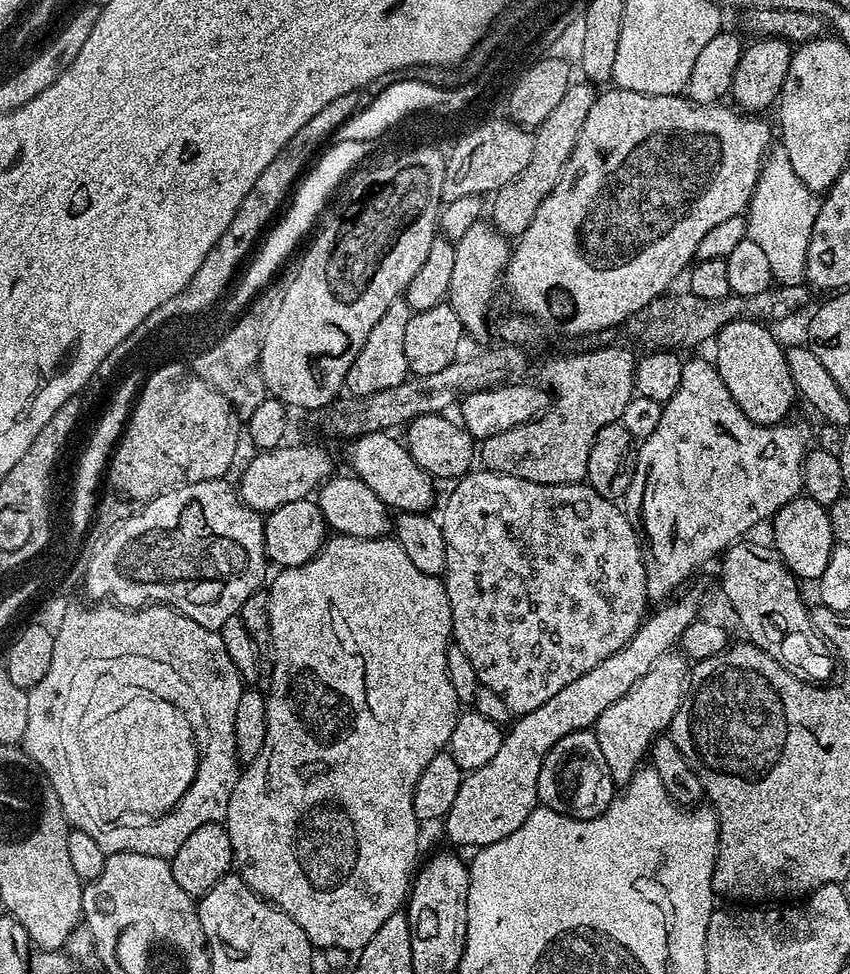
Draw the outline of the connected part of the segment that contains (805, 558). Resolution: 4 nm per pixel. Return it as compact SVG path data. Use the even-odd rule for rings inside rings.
M801 494L786 502L786 506L776 512L770 521L770 527L773 540L771 543L780 559L784 561L785 568L789 568L793 576L801 581L819 581L822 570L826 570L826 562L830 562L834 547L828 508L814 502L814 498Z

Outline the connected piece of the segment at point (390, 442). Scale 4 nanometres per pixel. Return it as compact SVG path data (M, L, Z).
M387 431L367 433L357 436L347 446L348 464L351 471L359 480L366 482L374 494L390 510L396 512L423 512L429 511L428 507L436 500L436 488L433 477L429 476L418 462L409 455L407 447L395 440L394 435Z

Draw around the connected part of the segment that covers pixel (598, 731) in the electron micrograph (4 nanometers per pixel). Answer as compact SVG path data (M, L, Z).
M667 652L654 660L651 669L626 690L609 709L596 719L592 731L598 738L598 746L612 779L617 785L627 785L633 774L647 757L652 741L670 725L678 706L687 691L688 664L683 655Z

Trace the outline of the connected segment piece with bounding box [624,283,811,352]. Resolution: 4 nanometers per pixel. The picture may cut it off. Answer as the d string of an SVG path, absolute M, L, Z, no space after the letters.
M805 283L775 285L759 294L734 295L728 293L722 298L716 299L700 298L687 290L680 293L668 292L655 299L654 302L648 303L642 310L636 311L630 319L625 321L624 330L632 339L642 344L643 349L652 352L681 350L680 348L690 348L706 340L711 341L730 322L758 321L763 324L772 324L774 320L784 320L809 304L809 293L811 294L811 291Z

